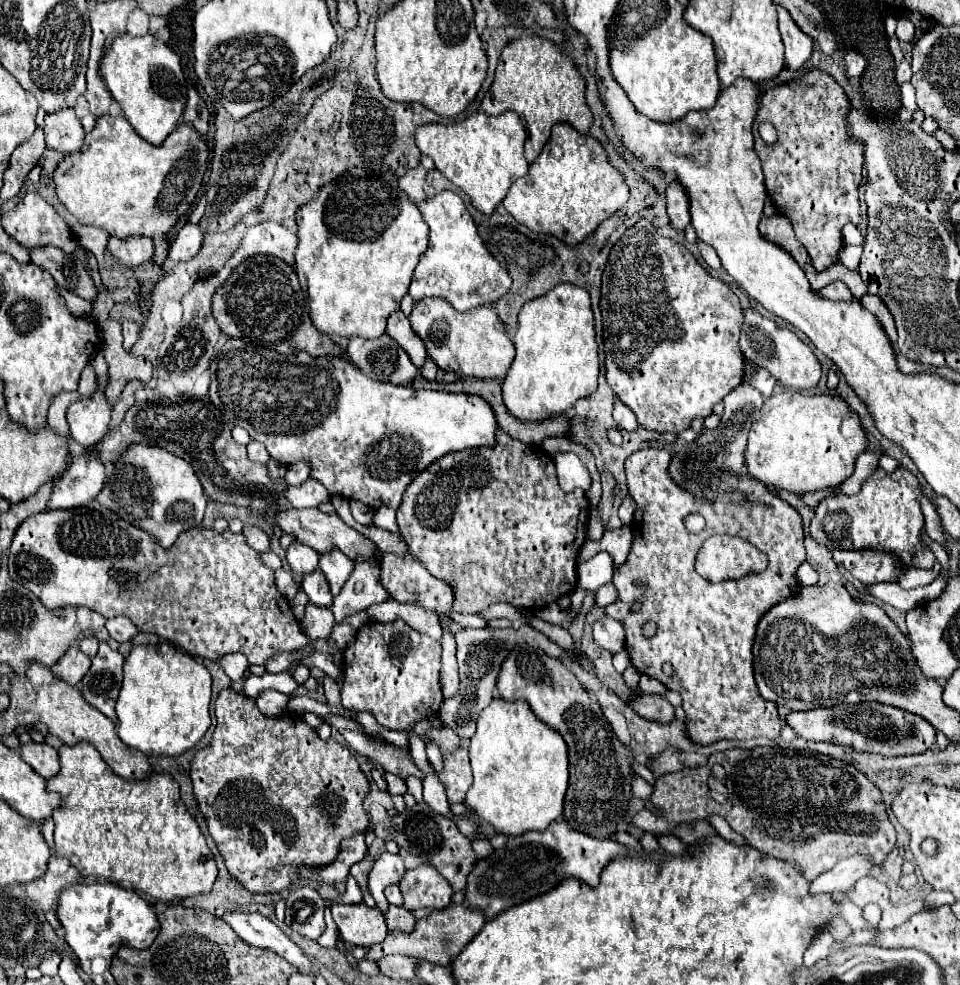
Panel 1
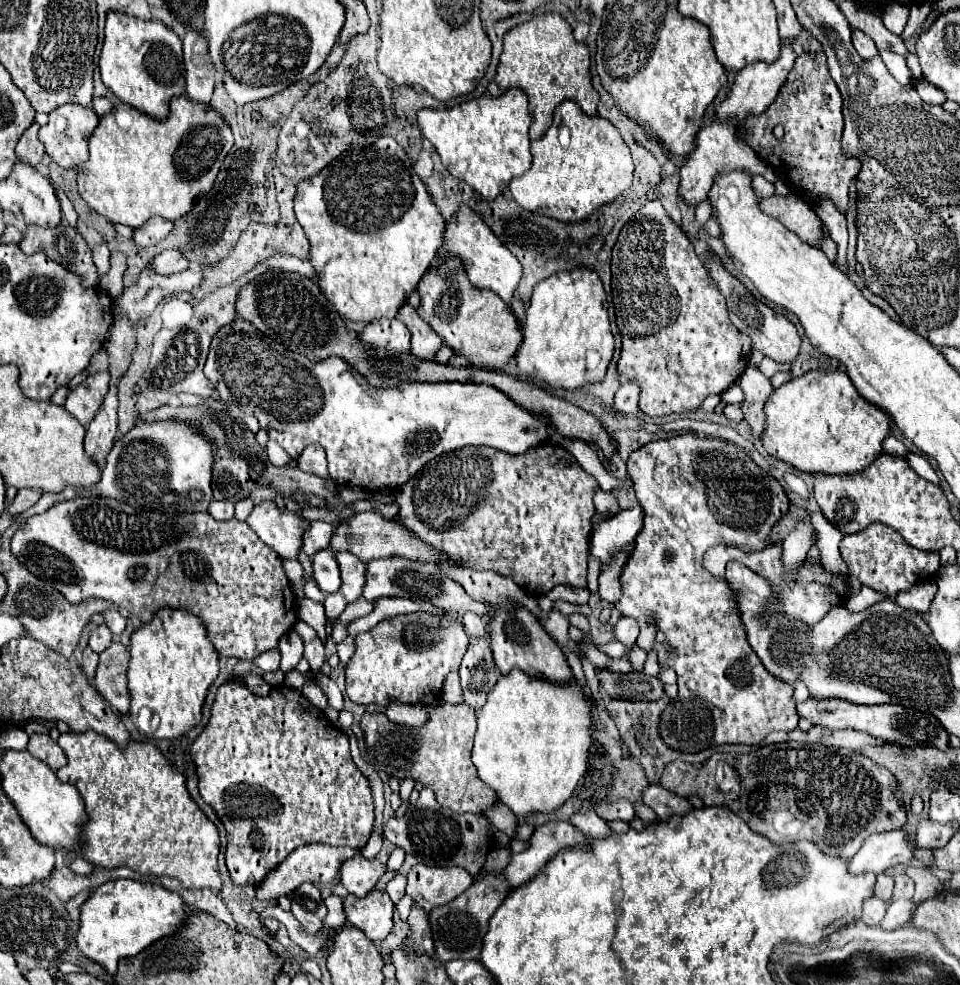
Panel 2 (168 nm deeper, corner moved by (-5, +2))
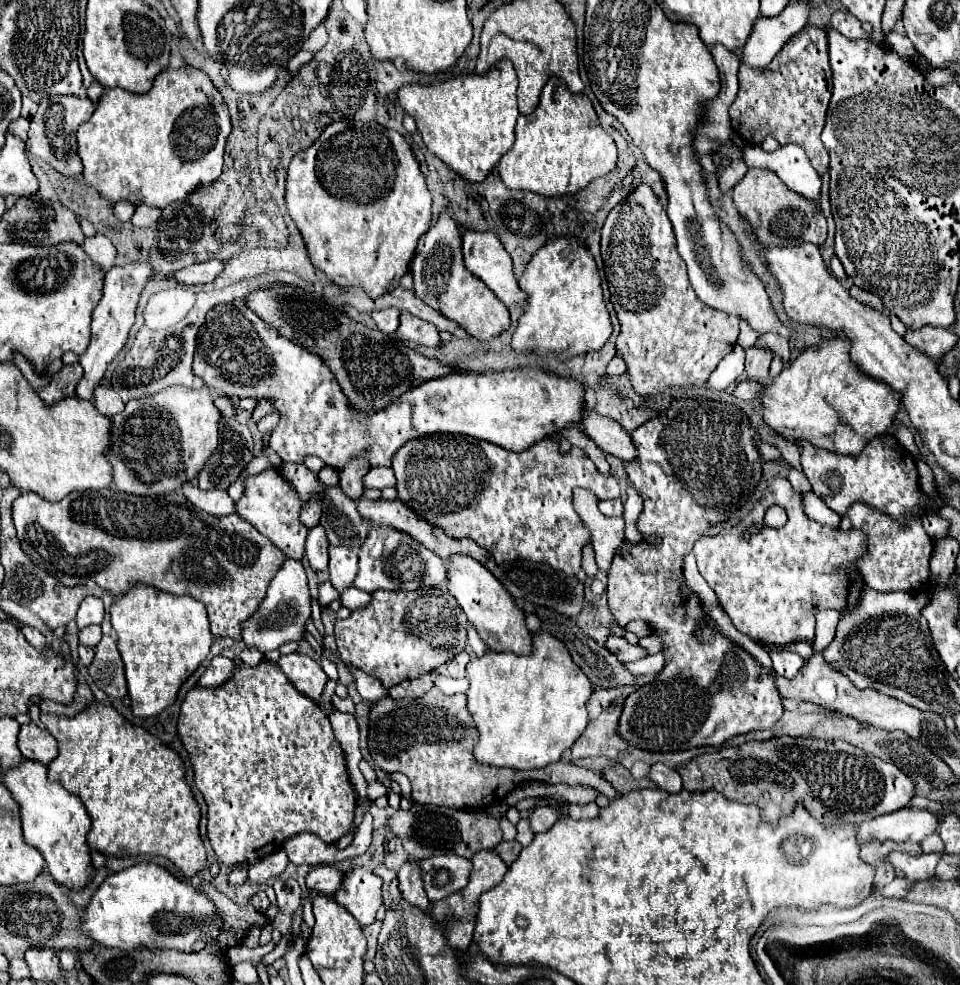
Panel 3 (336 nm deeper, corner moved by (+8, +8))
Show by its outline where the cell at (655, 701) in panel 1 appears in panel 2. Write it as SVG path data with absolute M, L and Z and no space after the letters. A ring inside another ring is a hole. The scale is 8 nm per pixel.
M595 669L601 687L613 699L631 699L631 701L655 701L665 695L663 683L657 677L647 673L613 673L609 669Z

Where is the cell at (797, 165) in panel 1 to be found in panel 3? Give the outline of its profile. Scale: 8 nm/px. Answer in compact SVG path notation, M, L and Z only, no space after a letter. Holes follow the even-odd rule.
M804 27L796 33L774 61L758 71L740 65L740 91L730 107L730 119L734 131L748 145L760 145L770 133L782 147L788 143L800 145L810 165L818 175L828 173L830 157L820 141L820 133L826 121L826 109L832 93L832 71L828 65L826 31L820 27Z

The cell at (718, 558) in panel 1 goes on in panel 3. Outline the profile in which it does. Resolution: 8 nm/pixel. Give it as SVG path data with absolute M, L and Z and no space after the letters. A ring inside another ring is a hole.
M774 477L762 499L742 523L716 537L698 539L694 555L702 577L716 591L722 609L728 613L736 629L758 643L786 645L790 641L814 639L818 611L846 611L856 605L864 583L856 571L854 559L866 553L864 543L866 537L858 529L840 531L808 521L802 511L802 495L792 489L788 479ZM772 505L786 509L786 525L780 529L764 525L758 533L746 539L744 531L754 523L762 523L766 509Z

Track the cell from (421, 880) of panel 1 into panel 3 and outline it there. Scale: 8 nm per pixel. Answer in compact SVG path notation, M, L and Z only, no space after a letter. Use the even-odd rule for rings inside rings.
M440 855L422 859L418 861L418 867L430 903L460 891L468 883L468 875L472 871L472 863L458 855Z

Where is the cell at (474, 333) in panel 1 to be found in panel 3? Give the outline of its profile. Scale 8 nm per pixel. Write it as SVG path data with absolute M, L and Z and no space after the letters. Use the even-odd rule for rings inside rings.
M442 213L434 227L420 239L416 255L410 261L410 273L414 277L414 295L438 309L446 319L460 325L476 341L492 341L510 327L510 313L504 303L498 301L486 283L472 277L462 261L462 239L460 227L448 213Z

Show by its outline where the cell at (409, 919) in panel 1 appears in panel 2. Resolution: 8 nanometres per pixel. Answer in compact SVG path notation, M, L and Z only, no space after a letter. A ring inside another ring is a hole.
M395 915L395 925L393 925L391 933L381 941L381 953L383 953L383 959L387 959L387 961L391 963L391 959L387 957L387 953L393 951L393 949L397 949L397 947L401 947L407 935L409 935L409 923L407 923L407 921L401 921L399 915Z

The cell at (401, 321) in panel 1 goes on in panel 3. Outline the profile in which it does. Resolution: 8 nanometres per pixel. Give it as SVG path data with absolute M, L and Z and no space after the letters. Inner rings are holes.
M402 311L400 315L400 327L396 329L396 337L402 341L410 341L416 345L428 345L428 347L438 347L440 339L438 339L438 327L414 317L408 311Z

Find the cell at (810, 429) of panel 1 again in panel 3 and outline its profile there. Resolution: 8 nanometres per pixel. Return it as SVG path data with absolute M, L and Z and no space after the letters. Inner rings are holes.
M830 339L802 351L790 361L764 389L764 423L792 443L808 441L814 447L852 457L860 455L872 437L886 433L900 409L898 395L888 385L862 375L852 365L848 349L848 341Z

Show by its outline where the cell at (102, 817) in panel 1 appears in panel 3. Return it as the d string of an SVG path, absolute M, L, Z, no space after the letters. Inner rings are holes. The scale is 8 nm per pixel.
M94 701L90 709L76 717L42 715L42 723L58 741L58 757L48 763L48 779L58 781L78 795L92 819L86 843L106 857L162 855L170 859L184 877L194 877L206 869L206 851L200 839L200 807L184 779L182 759L142 727L130 725L116 709Z

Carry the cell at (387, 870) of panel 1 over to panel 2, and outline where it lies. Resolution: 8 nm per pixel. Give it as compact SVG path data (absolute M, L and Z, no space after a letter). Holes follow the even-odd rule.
M357 853L353 859L341 865L341 883L349 893L357 897L365 897L375 887L375 883L383 873L385 873L385 865L381 865L375 859L369 861L361 853Z

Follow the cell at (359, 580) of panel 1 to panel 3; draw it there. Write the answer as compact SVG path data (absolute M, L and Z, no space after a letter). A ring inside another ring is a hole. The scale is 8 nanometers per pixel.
M374 527L360 547L360 571L354 581L354 587L364 589L368 593L374 593L378 589L382 589L382 591L416 591L416 589L424 589L424 587L440 587L440 585L446 587L446 581L448 581L448 571L446 571L444 561L438 555L434 555L432 551L428 551L426 547L422 547L418 541L414 541L410 535L404 535L396 529Z

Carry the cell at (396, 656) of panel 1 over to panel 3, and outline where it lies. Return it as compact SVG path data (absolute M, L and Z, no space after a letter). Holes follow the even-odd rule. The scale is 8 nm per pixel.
M432 587L430 591L376 591L372 593L368 607L352 611L348 619L336 621L334 637L338 655L346 665L380 679L380 683L390 689L406 679L416 679L418 675L440 667L456 653L460 653L466 645L466 615L456 599L440 587Z

